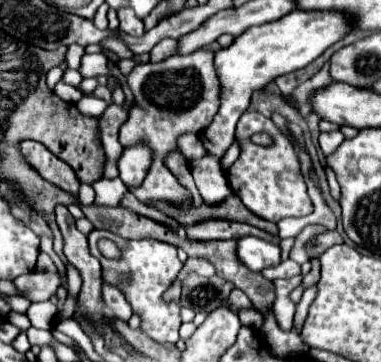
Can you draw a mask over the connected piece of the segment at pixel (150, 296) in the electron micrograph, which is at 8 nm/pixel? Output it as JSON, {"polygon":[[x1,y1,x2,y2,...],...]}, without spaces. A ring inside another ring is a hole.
{"polygon":[[93,229,89,233,89,249,101,261,105,281,119,285,127,293,127,299,129,299,133,311,137,311,141,315,141,329,145,329,147,335,155,337,155,341,159,341,159,343,175,345,179,341,179,327,181,327,179,305,163,305,161,295,167,289,167,285,171,285,171,281,177,277,177,273,181,269,177,249,163,241,155,241,155,239,129,241,119,235,113,235,109,231,97,231,97,229],[103,237,111,239,119,247,121,259,107,259,101,255,101,251,97,249,97,241],[125,273,129,275,129,279,125,279]]}

